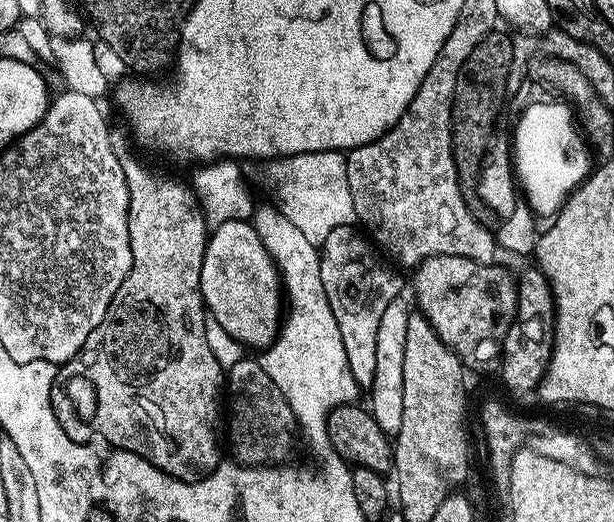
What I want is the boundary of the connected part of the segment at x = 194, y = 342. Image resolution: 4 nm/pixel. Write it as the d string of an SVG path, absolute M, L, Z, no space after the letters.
M118 132L112 133L111 143L113 144L113 152L117 152L117 160L121 160L123 165L123 171L127 177L127 187L129 188L129 248L133 252L133 264L131 265L131 271L129 276L125 276L125 280L121 284L121 288L117 288L117 296L113 296L113 300L109 304L109 308L105 312L105 320L101 320L101 324L97 324L97 328L93 328L93 332L89 332L89 340L85 340L85 344L79 349L79 355L76 358L70 358L69 361L62 363L58 367L55 376L55 387L51 390L51 403L55 409L55 415L57 420L61 424L61 428L65 428L65 432L71 438L77 440L89 440L90 438L103 438L110 446L116 446L122 450L127 451L128 455L144 458L146 462L150 462L152 466L156 466L163 473L169 474L174 478L195 480L200 476L208 475L211 471L215 470L221 461L221 455L219 455L219 434L221 438L221 422L219 426L219 394L221 398L221 391L225 386L225 372L217 364L216 358L213 356L213 352L209 352L209 343L205 340L205 316L208 311L203 304L203 293L201 292L201 268L203 267L203 261L205 260L205 252L207 251L207 239L209 237L209 229L206 221L203 219L202 208L199 206L198 198L190 185L186 181L178 182L175 178L162 178L159 174L154 174L137 155L131 151L132 143L129 141L126 133L118 134Z

